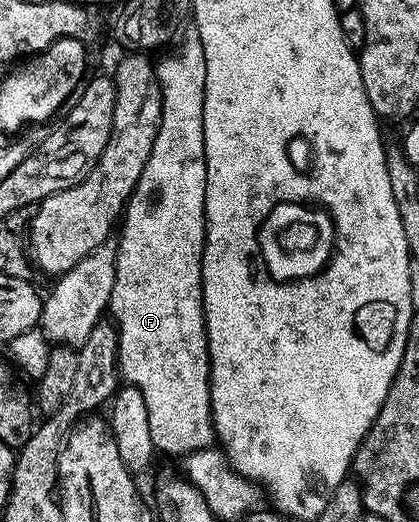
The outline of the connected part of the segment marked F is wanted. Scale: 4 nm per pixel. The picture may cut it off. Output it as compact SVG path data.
M187 30L177 47L175 55L166 55L156 63L162 116L148 165L144 165L144 173L120 223L122 236L116 239L115 285L108 311L114 314L112 319L118 328L118 370L129 386L140 389L144 405L148 405L148 429L152 429L155 448L185 457L207 450L216 436L210 411L210 354L202 308L202 251L206 247L206 62L197 31Z

